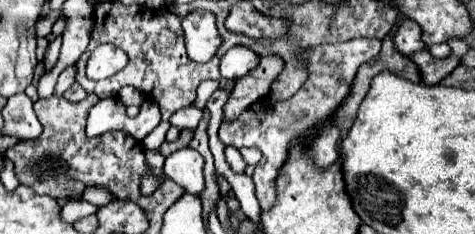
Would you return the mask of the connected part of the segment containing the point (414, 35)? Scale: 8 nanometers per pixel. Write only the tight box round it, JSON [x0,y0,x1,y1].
[394,20,426,56]

